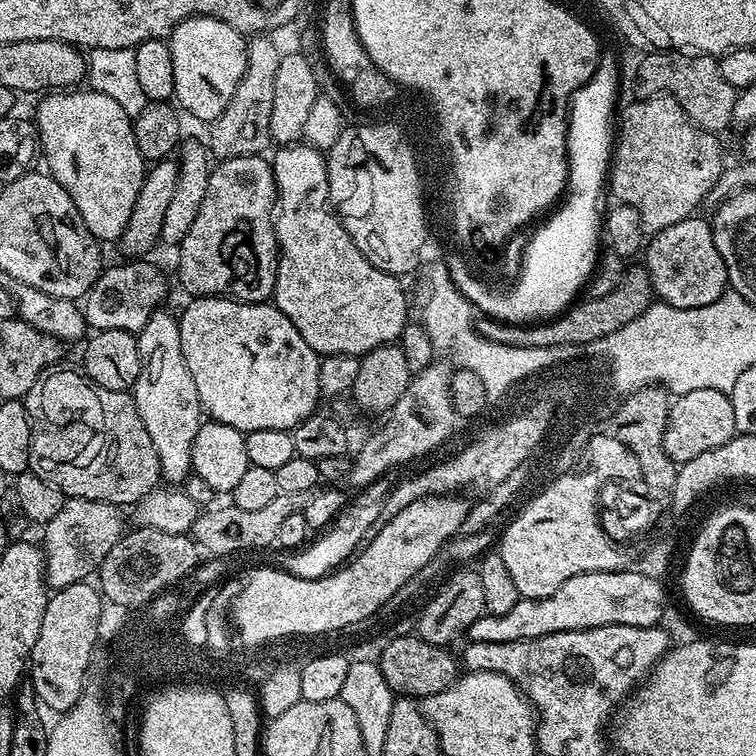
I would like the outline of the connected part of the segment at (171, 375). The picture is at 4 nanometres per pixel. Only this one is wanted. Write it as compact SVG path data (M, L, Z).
M157 310L138 333L140 341L140 373L134 389L138 418L158 450L160 475L169 485L180 486L192 472L194 434L202 423L202 409L194 378L186 366L180 341L180 322L175 315Z

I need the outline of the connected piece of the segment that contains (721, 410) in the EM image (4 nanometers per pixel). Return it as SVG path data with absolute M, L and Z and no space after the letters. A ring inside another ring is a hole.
M690 390L690 394L676 396L669 403L666 430L662 434L662 446L666 454L676 465L690 462L690 458L698 458L698 454L706 454L706 450L718 450L732 437L737 435L734 426L734 406L732 397L727 392L718 390Z

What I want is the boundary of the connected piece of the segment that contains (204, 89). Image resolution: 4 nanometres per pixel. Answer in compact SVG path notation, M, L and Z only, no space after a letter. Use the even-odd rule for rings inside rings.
M191 16L181 22L170 37L174 58L174 100L196 120L211 122L226 110L246 70L248 40L245 33L226 26L218 18Z

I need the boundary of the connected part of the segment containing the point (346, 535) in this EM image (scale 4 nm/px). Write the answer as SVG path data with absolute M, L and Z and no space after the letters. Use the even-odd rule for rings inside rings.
M383 476L370 483L365 488L359 489L352 499L345 505L343 511L336 516L327 530L319 536L316 542L311 541L306 547L298 551L283 550L267 547L255 553L257 565L263 568L277 568L286 573L293 573L296 577L316 580L327 575L336 568L341 567L363 543L363 540L371 533L371 530L382 518L382 506L391 492L394 482L388 476Z

